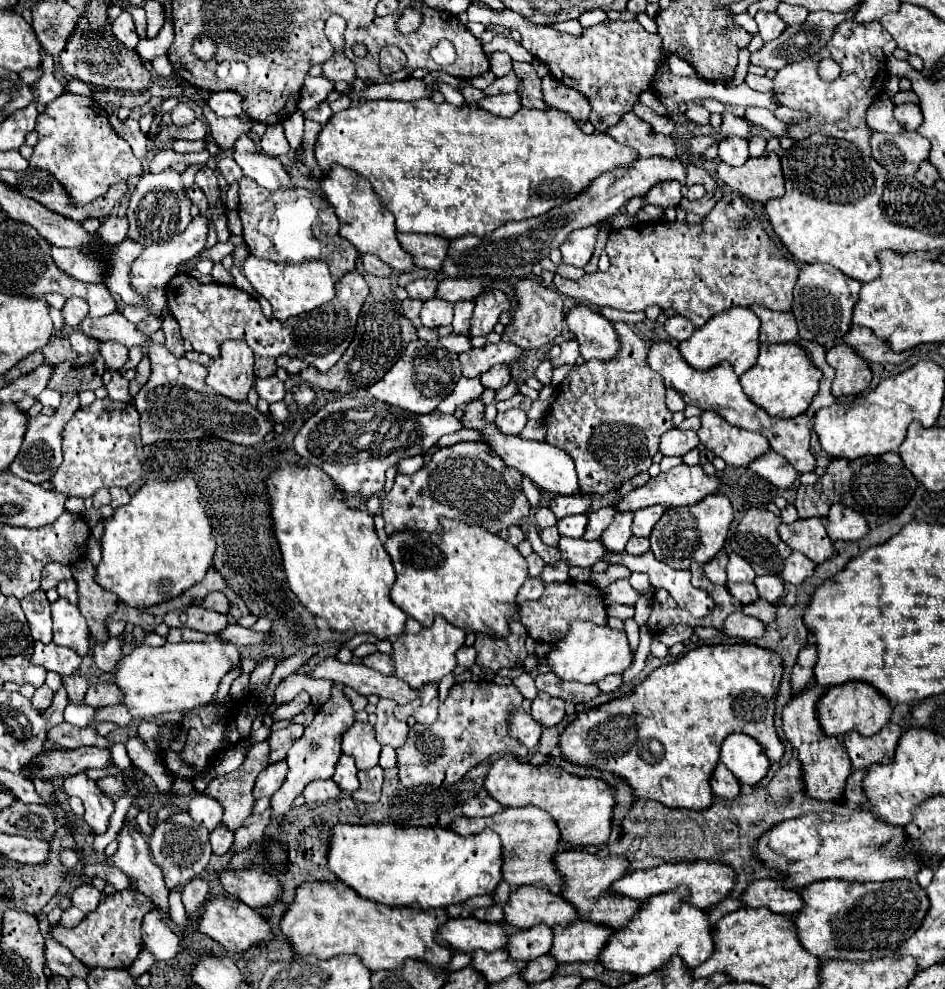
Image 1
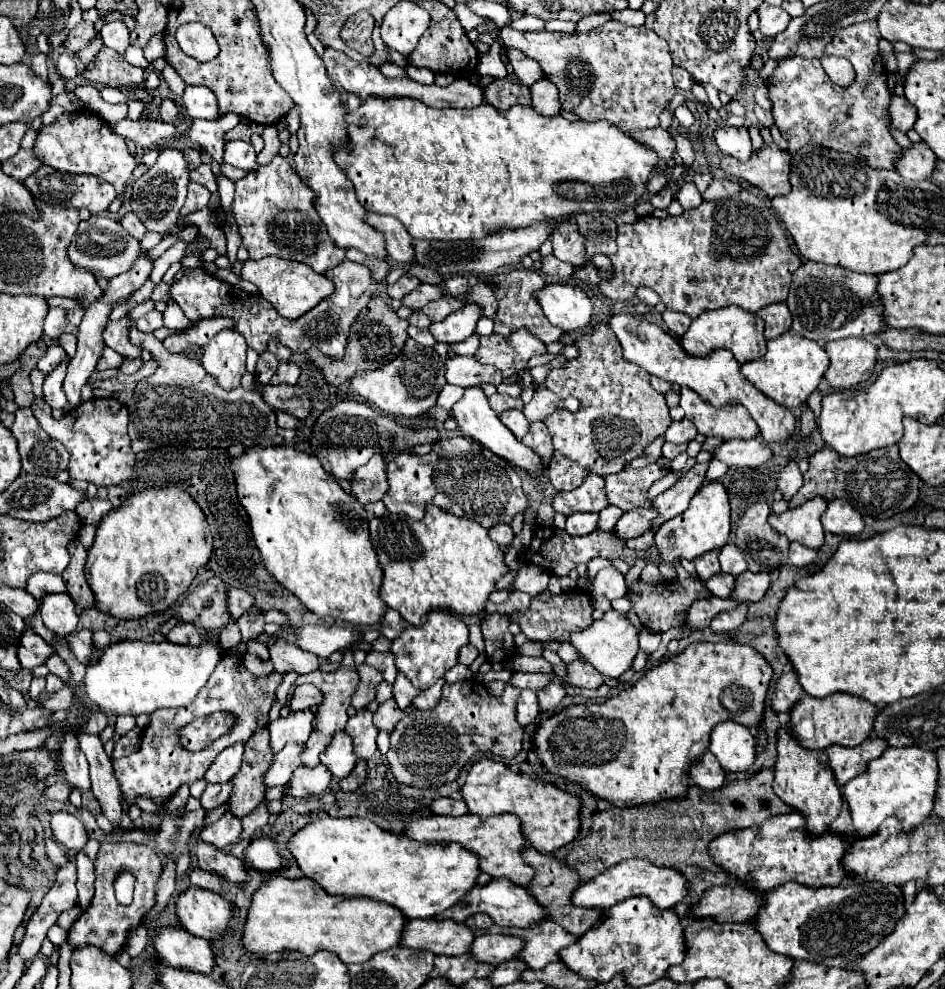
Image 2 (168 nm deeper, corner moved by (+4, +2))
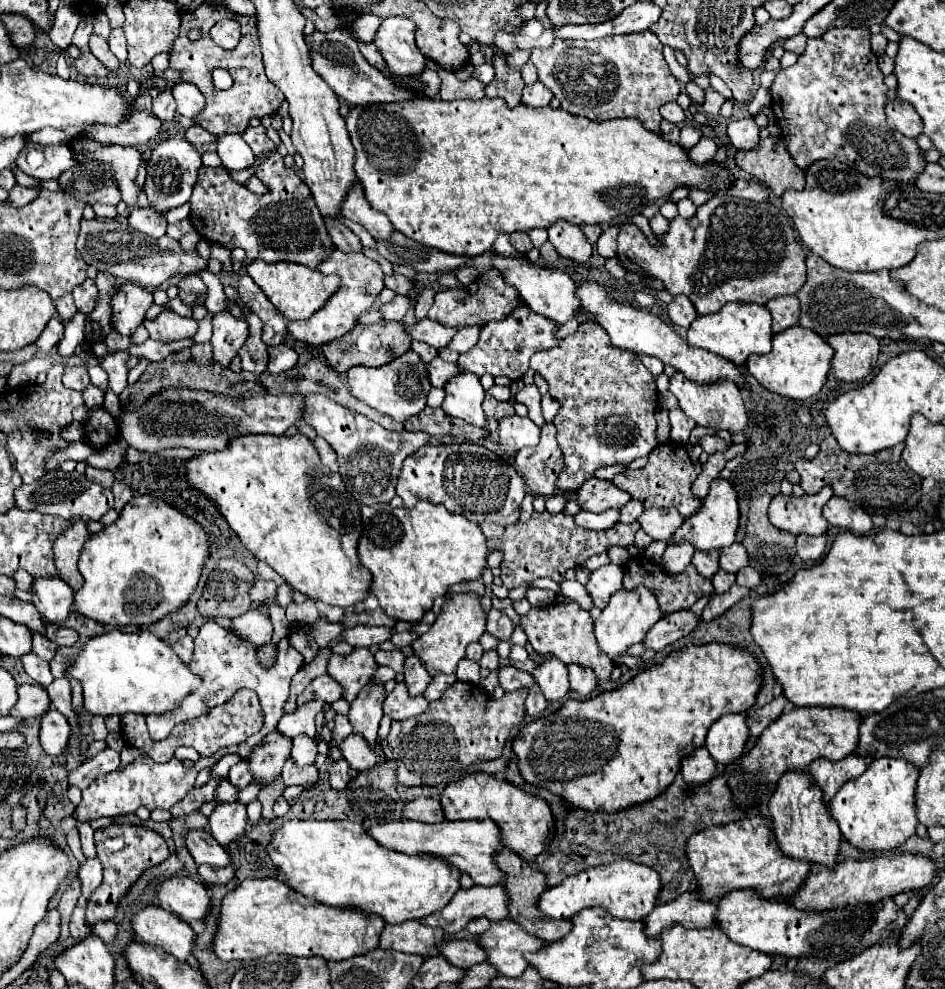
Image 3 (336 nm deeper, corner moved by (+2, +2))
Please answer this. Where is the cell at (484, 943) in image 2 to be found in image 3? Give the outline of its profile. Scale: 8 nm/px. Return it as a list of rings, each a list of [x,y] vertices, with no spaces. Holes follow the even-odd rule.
[[[444,940],[438,944],[440,956],[444,956],[450,964],[466,970],[474,964],[486,962],[486,952],[474,940]]]

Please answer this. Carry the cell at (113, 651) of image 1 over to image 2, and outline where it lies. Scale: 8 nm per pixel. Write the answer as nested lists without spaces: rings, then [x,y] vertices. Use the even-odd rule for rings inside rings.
[[[78,630],[78,632],[70,634],[66,640],[68,640],[72,652],[76,654],[76,658],[80,658],[80,662],[86,662],[86,666],[88,666],[90,658],[92,658],[92,652],[94,652],[92,630]]]

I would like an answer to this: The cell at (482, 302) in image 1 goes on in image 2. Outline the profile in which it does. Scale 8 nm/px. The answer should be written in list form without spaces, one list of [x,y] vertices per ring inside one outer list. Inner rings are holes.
[[[466,302],[460,310],[452,312],[442,322],[432,324],[430,332],[438,342],[448,342],[448,344],[462,342],[476,332],[476,324],[480,318],[482,318],[482,308],[478,304]]]

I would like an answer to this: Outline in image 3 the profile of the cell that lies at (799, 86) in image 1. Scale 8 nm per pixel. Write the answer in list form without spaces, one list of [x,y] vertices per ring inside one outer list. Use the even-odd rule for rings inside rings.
[[[832,28],[822,38],[810,38],[804,54],[796,64],[788,66],[780,74],[776,74],[772,86],[772,110],[782,128],[782,138],[786,148],[800,170],[806,170],[810,164],[818,160],[838,160],[842,164],[854,166],[860,174],[872,178],[886,178],[902,184],[914,184],[918,174],[926,166],[924,150],[910,138],[898,132],[890,132],[886,126],[884,102],[886,102],[886,86],[884,76],[878,70],[878,62],[874,52],[870,50],[870,32],[868,28]],[[856,128],[858,132],[850,136],[848,132]]]

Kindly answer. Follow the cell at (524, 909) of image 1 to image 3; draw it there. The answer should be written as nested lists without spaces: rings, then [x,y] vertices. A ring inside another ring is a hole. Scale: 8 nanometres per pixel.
[[[502,884],[458,890],[448,906],[438,910],[434,916],[422,918],[422,924],[442,928],[446,934],[456,934],[470,920],[480,916],[488,918],[490,922],[500,922],[508,918],[508,896]]]

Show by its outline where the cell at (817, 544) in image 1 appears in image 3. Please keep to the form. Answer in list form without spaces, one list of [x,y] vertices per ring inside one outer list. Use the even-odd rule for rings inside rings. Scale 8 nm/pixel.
[[[824,486],[816,494],[804,496],[778,494],[774,496],[768,508],[768,518],[778,530],[790,532],[794,536],[798,534],[820,536],[828,528],[828,522],[822,516],[822,506],[828,502],[830,496],[832,496],[830,486]]]

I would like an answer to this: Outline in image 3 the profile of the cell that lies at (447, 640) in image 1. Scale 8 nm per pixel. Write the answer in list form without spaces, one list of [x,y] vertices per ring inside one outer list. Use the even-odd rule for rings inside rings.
[[[474,592],[456,594],[442,606],[442,612],[436,616],[432,628],[422,634],[418,640],[412,642],[412,652],[422,660],[426,670],[434,674],[452,674],[456,672],[456,664],[464,658],[466,646],[470,642],[478,642],[480,636],[486,632],[486,612]]]

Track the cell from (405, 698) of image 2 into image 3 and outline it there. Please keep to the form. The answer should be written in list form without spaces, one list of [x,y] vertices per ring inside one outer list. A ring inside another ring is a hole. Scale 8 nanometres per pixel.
[[[410,654],[406,658],[406,664],[404,664],[404,682],[408,686],[408,692],[412,696],[418,696],[418,694],[424,694],[426,686],[430,684],[432,676],[428,674],[428,670],[422,666],[420,658]]]

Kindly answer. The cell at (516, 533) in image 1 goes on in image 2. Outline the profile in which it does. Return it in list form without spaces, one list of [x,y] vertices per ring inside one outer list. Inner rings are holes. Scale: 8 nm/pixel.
[[[496,524],[496,526],[492,526],[492,528],[488,530],[488,534],[490,534],[490,538],[492,538],[496,544],[500,544],[502,548],[510,546],[512,540],[514,540],[514,532],[512,532],[512,528],[510,528],[508,524]]]

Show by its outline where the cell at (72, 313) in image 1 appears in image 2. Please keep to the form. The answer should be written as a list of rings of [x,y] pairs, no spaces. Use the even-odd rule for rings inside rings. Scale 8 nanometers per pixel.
[[[52,308],[44,320],[44,334],[52,340],[56,340],[66,328],[66,310],[64,308]]]

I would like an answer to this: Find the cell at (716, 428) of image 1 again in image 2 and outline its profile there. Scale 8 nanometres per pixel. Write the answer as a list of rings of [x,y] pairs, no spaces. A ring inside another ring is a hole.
[[[682,388],[680,406],[684,408],[686,418],[694,422],[698,434],[702,436],[716,436],[728,442],[736,438],[750,440],[760,434],[756,422],[752,420],[748,410],[744,410],[744,406],[714,408],[688,388]]]

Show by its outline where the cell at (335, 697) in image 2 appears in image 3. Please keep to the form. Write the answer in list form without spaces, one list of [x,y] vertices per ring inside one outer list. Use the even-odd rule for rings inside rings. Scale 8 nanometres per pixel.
[[[358,646],[348,656],[332,654],[328,662],[328,674],[340,682],[344,688],[344,698],[352,702],[360,688],[370,682],[370,678],[376,674],[378,664],[374,662],[374,654],[370,648]]]

